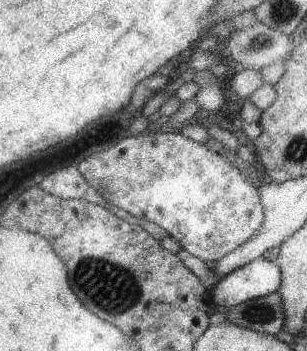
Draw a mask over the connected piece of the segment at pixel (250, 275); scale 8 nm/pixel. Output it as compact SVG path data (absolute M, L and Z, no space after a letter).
M265 256L230 272L215 287L215 303L233 308L241 303L265 298L280 292L283 284L283 269L275 260Z

